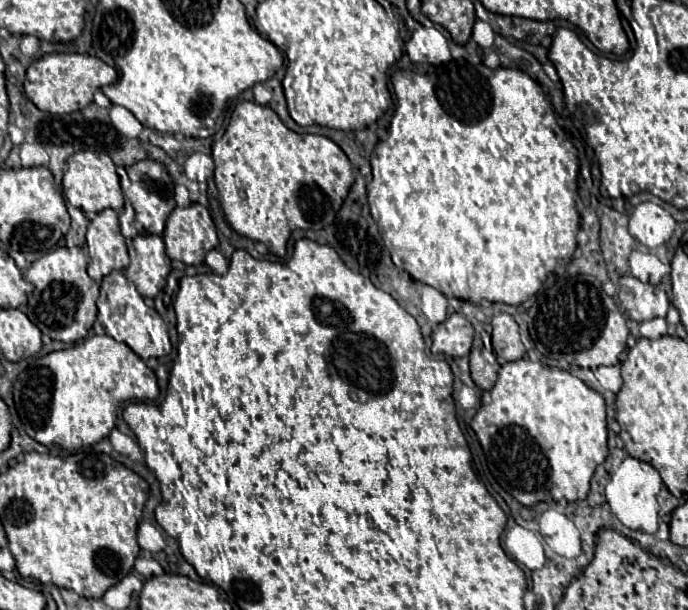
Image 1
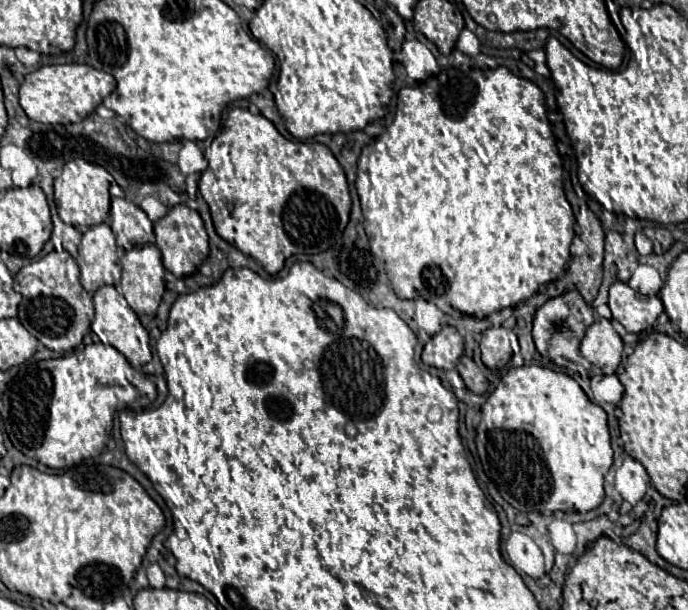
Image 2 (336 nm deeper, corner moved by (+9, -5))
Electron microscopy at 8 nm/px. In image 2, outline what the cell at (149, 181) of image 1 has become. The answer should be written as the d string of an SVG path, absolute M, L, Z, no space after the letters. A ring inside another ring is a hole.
M114 197L110 219L118 247L132 249L138 245L154 243L154 225L136 203L124 197Z

